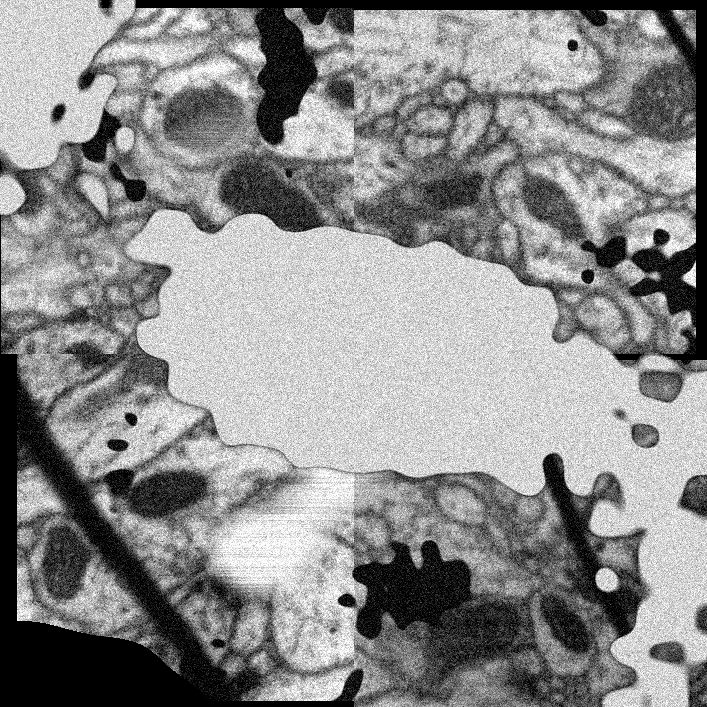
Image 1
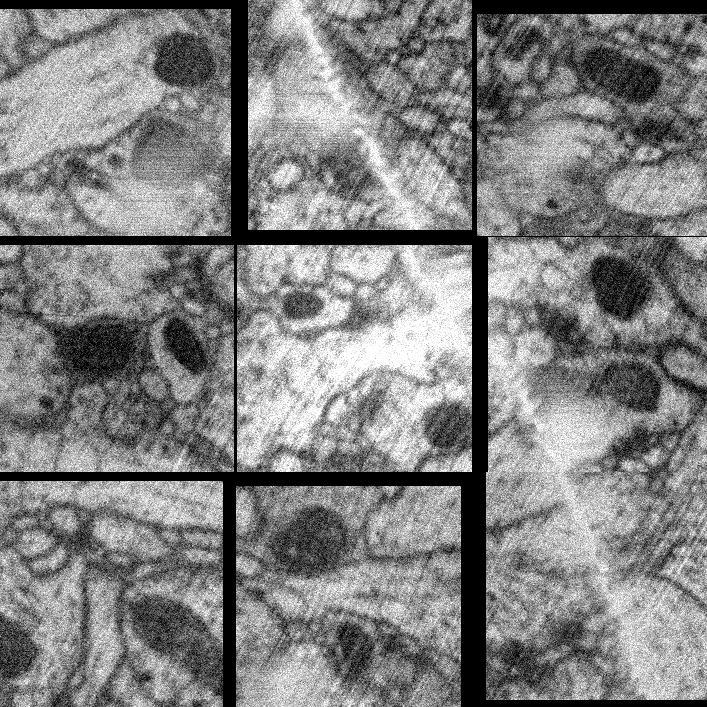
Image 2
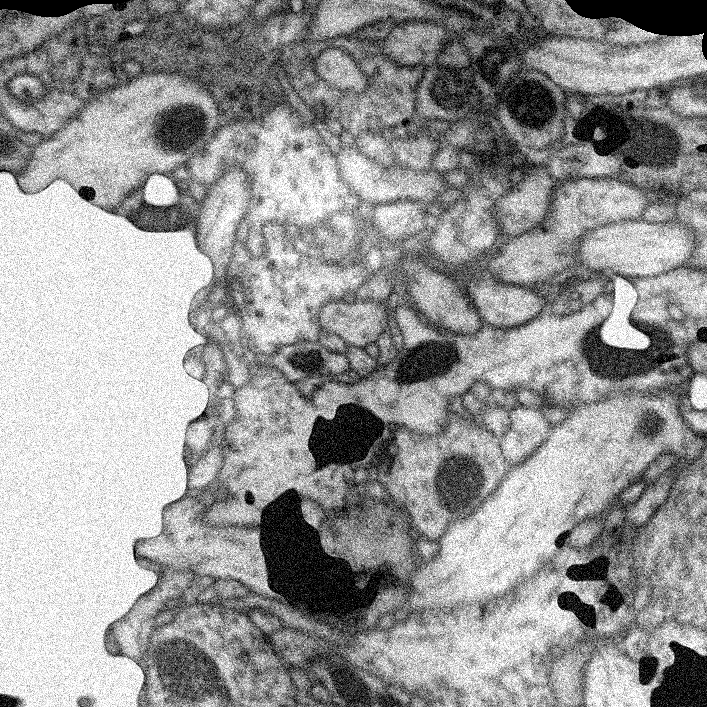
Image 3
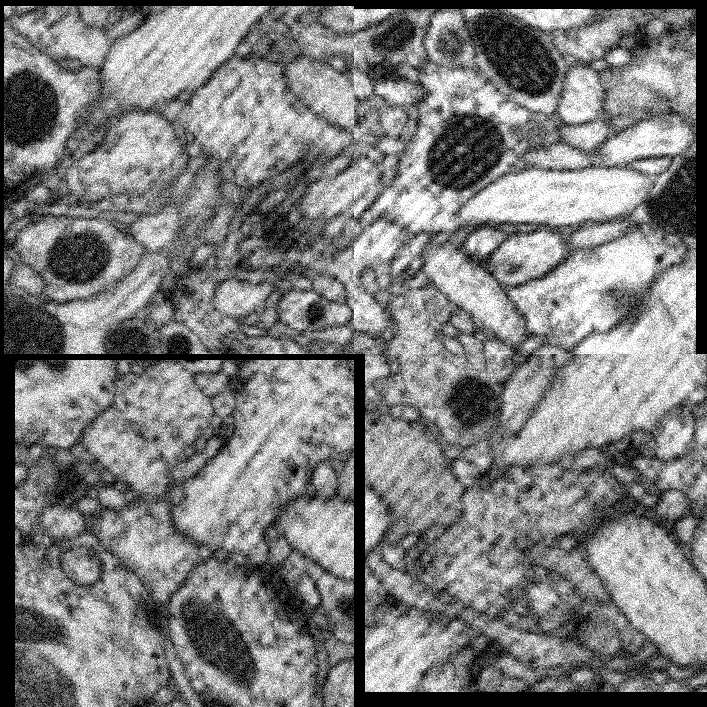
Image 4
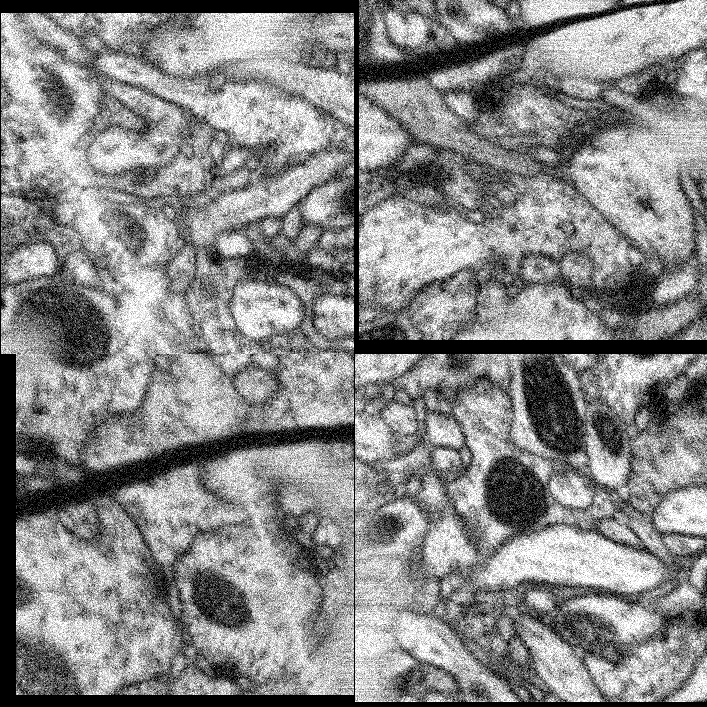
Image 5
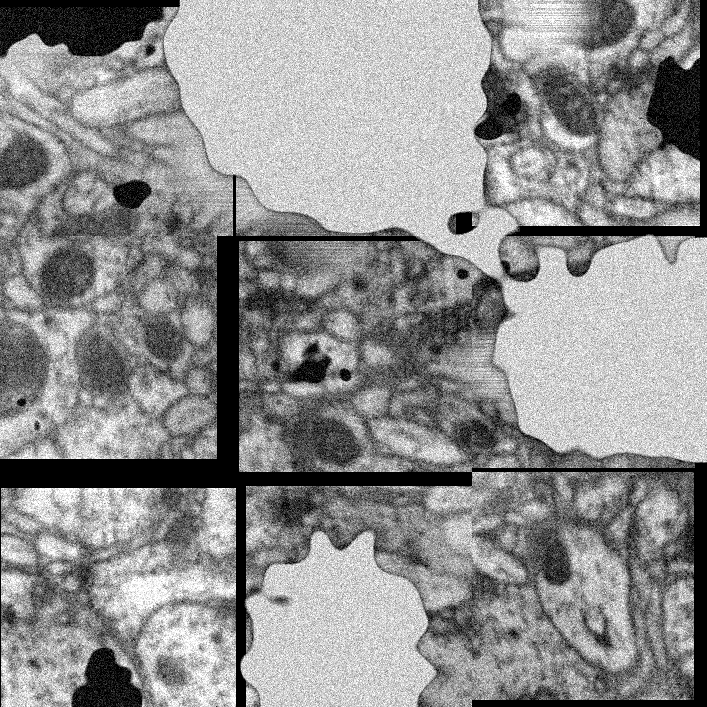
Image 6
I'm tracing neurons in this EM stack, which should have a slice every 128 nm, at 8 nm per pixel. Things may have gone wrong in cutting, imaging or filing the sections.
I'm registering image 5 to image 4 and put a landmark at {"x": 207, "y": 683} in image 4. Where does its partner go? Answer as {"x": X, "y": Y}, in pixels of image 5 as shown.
{"x": 210, "y": 648}

